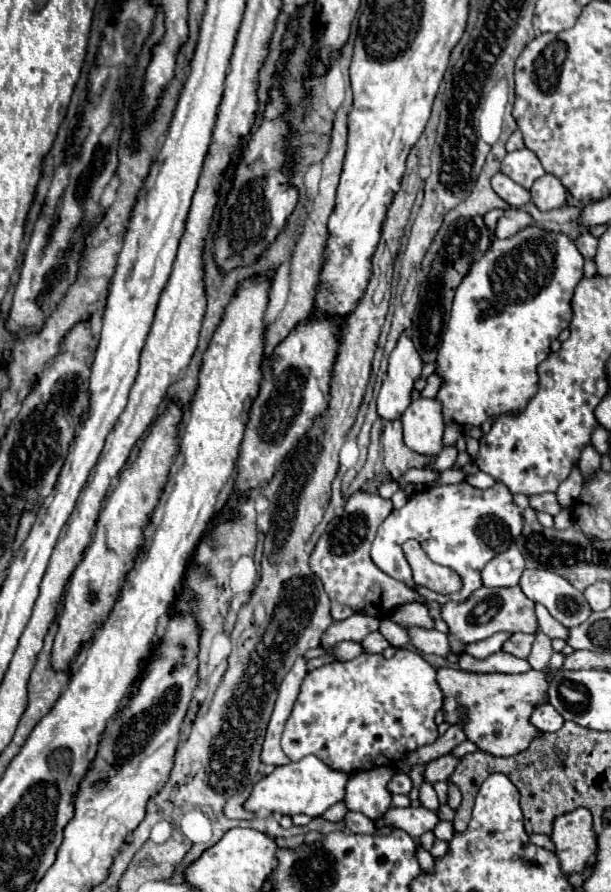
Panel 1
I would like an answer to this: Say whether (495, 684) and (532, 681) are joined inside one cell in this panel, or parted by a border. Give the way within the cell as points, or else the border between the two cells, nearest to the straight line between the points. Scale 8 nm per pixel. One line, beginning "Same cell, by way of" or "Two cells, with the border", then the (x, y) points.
Same cell, by way of (513, 682)

